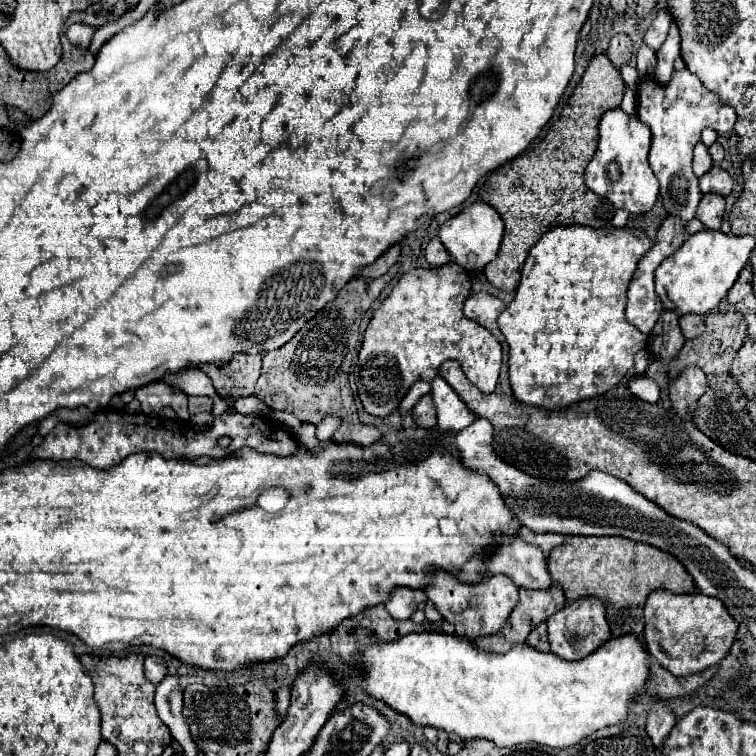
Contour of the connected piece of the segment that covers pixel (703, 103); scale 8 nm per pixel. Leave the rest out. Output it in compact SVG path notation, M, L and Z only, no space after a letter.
M687 69L675 71L667 87L657 85L651 79L643 79L637 93L637 117L641 123L645 123L653 133L653 145L649 153L649 165L659 179L659 195L663 201L663 207L669 215L675 215L687 225L695 217L695 209L703 197L699 191L697 175L693 173L691 161L693 161L693 149L701 137L701 131L705 127L719 129L719 131L731 131L735 125L735 111L727 105L723 105L717 95L709 93L701 81Z

